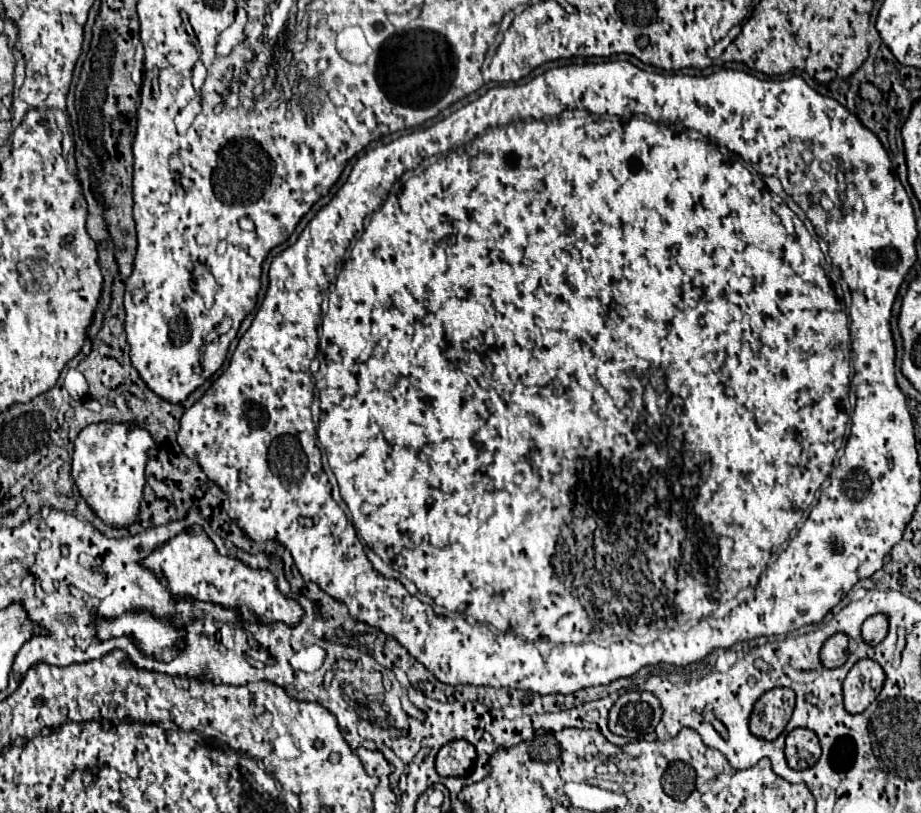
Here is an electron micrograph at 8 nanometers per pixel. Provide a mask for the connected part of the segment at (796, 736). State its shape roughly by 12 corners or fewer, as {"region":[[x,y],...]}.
{"region":[[791,730],[785,742],[793,770],[811,768],[821,756],[817,734]]}

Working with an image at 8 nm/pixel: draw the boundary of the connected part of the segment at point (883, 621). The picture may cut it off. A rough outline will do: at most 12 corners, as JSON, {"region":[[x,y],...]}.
{"region":[[873,614],[861,628],[863,640],[875,646],[887,636],[889,620]]}

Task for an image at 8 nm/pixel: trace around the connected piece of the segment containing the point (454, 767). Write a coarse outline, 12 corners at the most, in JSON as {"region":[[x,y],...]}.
{"region":[[451,740],[437,754],[439,776],[467,776],[475,748]]}

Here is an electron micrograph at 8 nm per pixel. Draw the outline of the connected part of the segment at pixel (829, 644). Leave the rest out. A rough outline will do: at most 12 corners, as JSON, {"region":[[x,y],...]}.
{"region":[[833,634],[821,648],[827,668],[847,662],[847,634]]}

